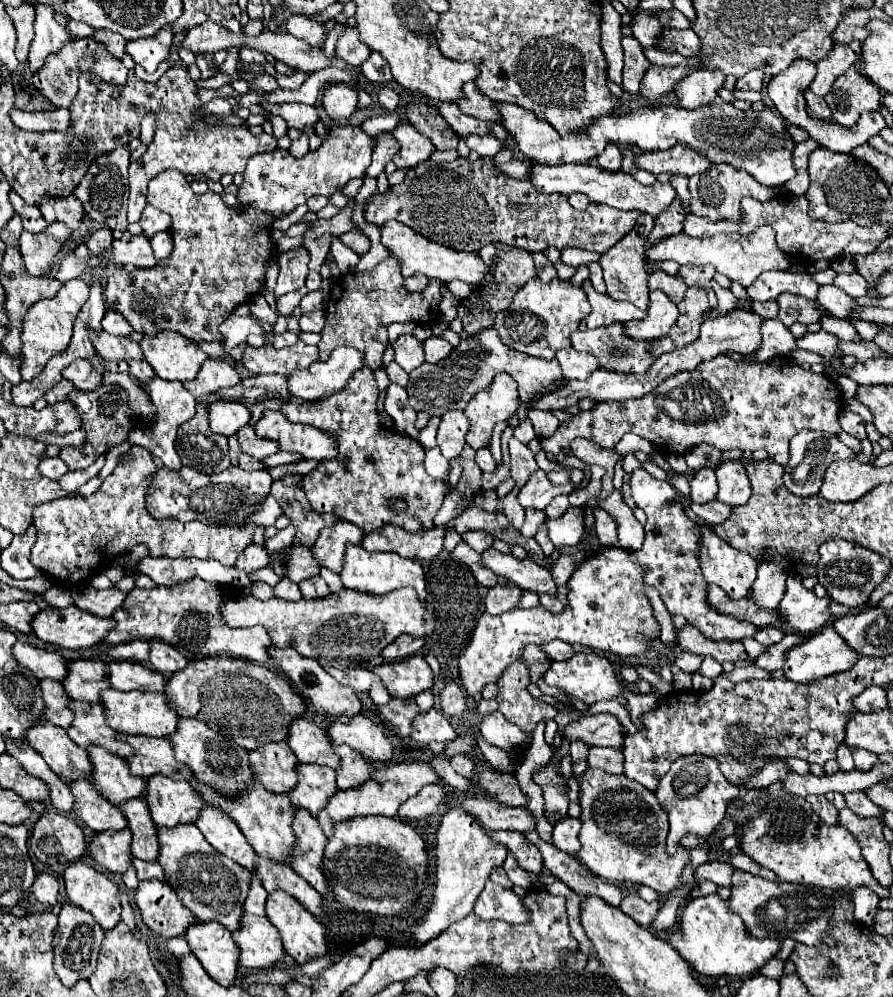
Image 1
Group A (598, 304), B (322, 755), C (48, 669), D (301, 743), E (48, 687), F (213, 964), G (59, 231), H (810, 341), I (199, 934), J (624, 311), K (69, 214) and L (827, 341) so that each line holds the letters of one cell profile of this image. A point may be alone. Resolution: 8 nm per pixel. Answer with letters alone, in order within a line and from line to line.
A J
B D
C
E
F I
G
H L
K

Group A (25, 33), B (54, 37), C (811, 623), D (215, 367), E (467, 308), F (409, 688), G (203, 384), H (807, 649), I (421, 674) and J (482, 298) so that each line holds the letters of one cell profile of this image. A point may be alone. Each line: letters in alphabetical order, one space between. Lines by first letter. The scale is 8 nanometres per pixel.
A
B
C
D G
E J
F I
H

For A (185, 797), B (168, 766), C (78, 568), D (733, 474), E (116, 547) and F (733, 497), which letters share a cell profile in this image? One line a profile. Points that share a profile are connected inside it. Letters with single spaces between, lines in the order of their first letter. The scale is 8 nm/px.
A
B
C E
D F

